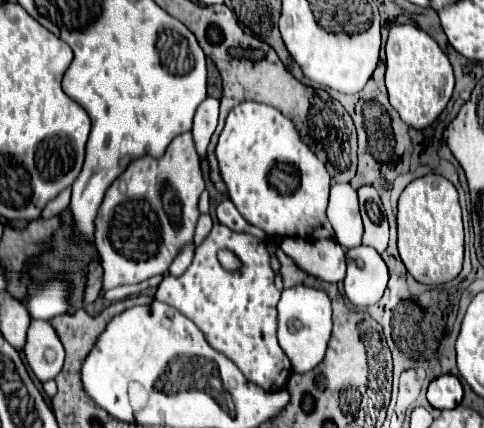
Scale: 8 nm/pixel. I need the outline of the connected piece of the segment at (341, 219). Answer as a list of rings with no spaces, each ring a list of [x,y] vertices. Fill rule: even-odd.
[[[333,184],[327,216],[335,230],[337,242],[343,248],[355,248],[361,244],[363,224],[359,216],[357,192],[351,188],[351,184]]]

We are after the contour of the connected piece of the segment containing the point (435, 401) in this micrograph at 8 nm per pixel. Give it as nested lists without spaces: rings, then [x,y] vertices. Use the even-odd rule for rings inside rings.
[[[443,374],[435,378],[427,388],[427,400],[437,410],[455,408],[461,402],[461,398],[463,398],[463,386],[459,378],[453,374]]]

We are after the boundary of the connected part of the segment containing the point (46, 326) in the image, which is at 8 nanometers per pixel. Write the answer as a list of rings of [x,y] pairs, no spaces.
[[[31,320],[23,352],[33,374],[41,382],[55,378],[63,368],[63,358],[65,358],[63,344],[57,338],[51,324],[45,320]]]

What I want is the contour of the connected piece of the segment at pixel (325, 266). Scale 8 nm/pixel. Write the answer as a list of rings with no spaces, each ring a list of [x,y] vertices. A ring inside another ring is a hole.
[[[283,238],[281,250],[297,268],[319,280],[341,282],[345,278],[345,254],[335,240],[307,242],[303,238]]]

